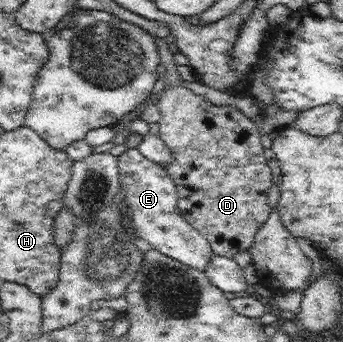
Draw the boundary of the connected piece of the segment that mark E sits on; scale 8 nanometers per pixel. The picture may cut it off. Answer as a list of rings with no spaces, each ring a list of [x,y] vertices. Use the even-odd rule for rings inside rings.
[[[129,148],[118,156],[120,184],[123,185],[125,198],[124,210],[131,215],[131,231],[150,244],[150,248],[182,262],[184,265],[205,271],[214,255],[207,239],[186,218],[178,208],[178,190],[169,173],[156,162],[143,156],[141,151]]]

